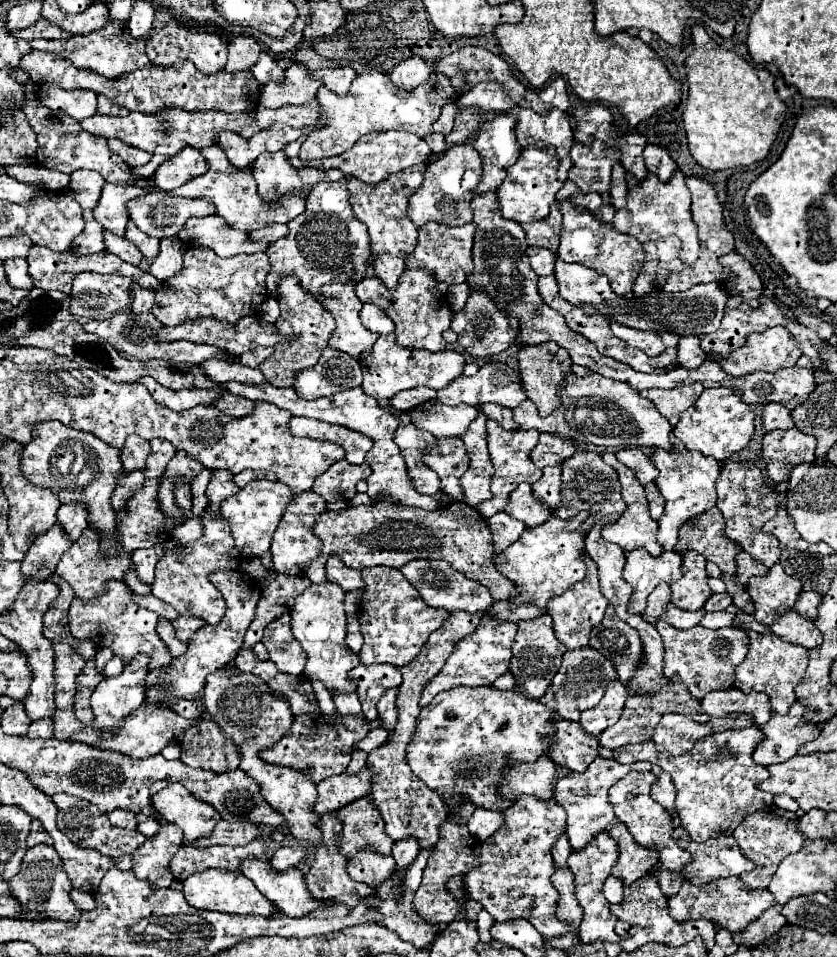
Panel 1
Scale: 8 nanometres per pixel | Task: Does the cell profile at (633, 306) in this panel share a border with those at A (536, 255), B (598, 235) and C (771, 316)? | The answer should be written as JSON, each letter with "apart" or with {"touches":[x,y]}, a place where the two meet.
{"A":{"touches":[554,265]},"B":{"touches":[597,273]},"C":{"touches":[721,318]}}

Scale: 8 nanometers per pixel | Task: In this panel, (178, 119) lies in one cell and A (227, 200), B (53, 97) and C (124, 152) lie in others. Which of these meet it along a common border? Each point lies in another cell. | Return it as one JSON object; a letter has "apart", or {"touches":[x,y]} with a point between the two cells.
{"A":{"touches":[208,146]},"B":{"touches":[87,117]},"C":{"touches":[131,144]}}

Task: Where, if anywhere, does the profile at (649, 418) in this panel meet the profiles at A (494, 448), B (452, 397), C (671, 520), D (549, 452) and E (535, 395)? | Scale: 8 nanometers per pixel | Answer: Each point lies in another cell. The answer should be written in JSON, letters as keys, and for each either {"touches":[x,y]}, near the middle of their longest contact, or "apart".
{"A":{"touches":[529,429]},"B":{"touches":[519,403]},"C":{"touches":[666,448]},"D":{"touches":[558,434]},"E":{"touches":[557,395]}}

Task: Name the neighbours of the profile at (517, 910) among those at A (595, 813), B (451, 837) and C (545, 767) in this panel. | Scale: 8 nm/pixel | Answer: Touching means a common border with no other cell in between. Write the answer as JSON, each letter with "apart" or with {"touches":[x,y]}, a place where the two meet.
{"A":{"touches":[565,811]},"B":{"touches":[477,858]},"C":{"touches":[535,796]}}

